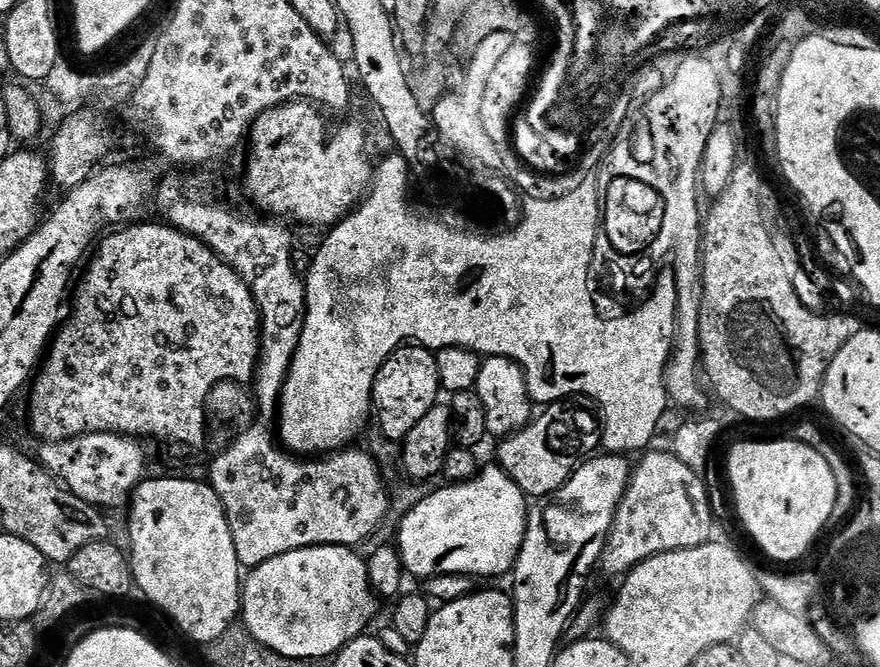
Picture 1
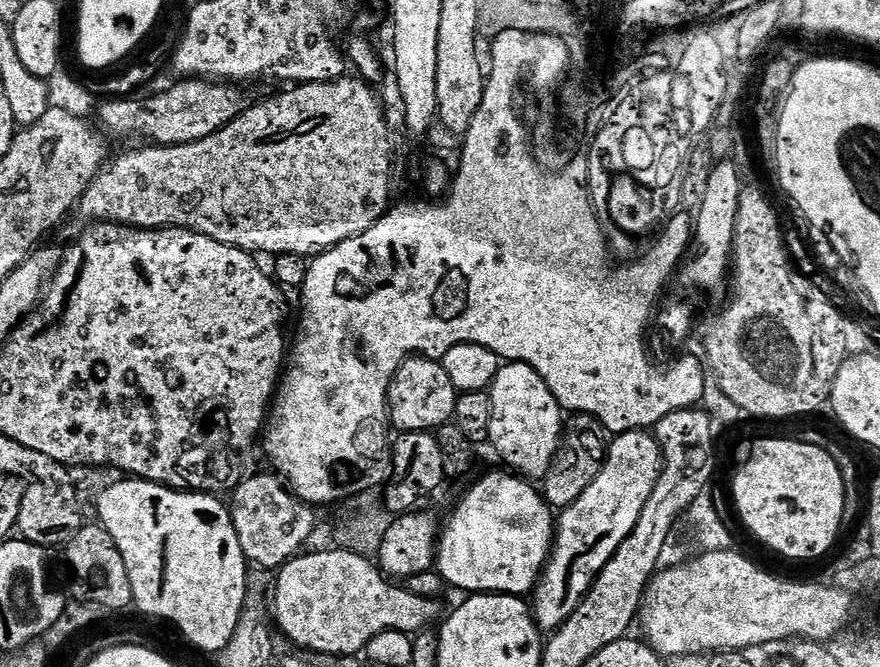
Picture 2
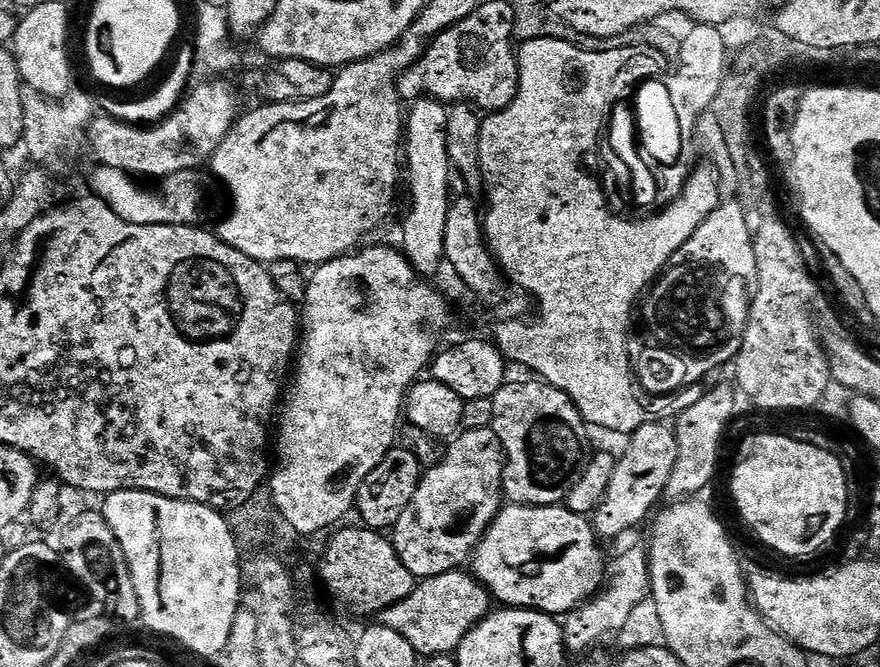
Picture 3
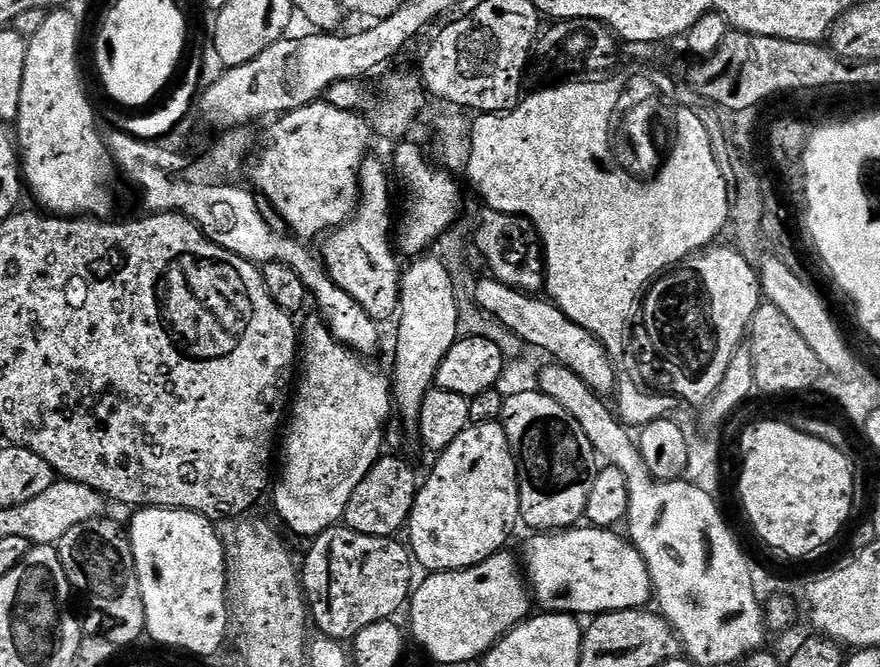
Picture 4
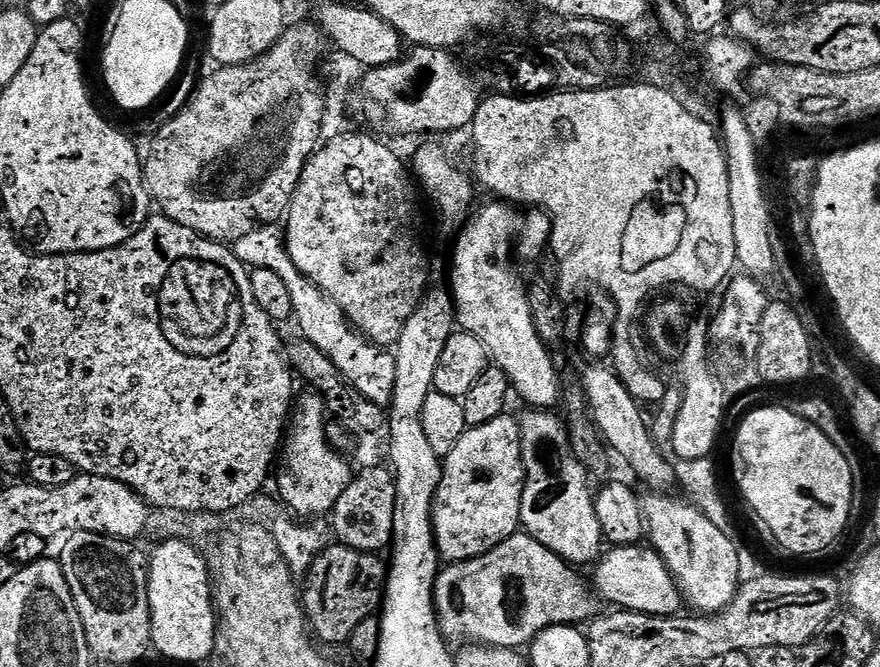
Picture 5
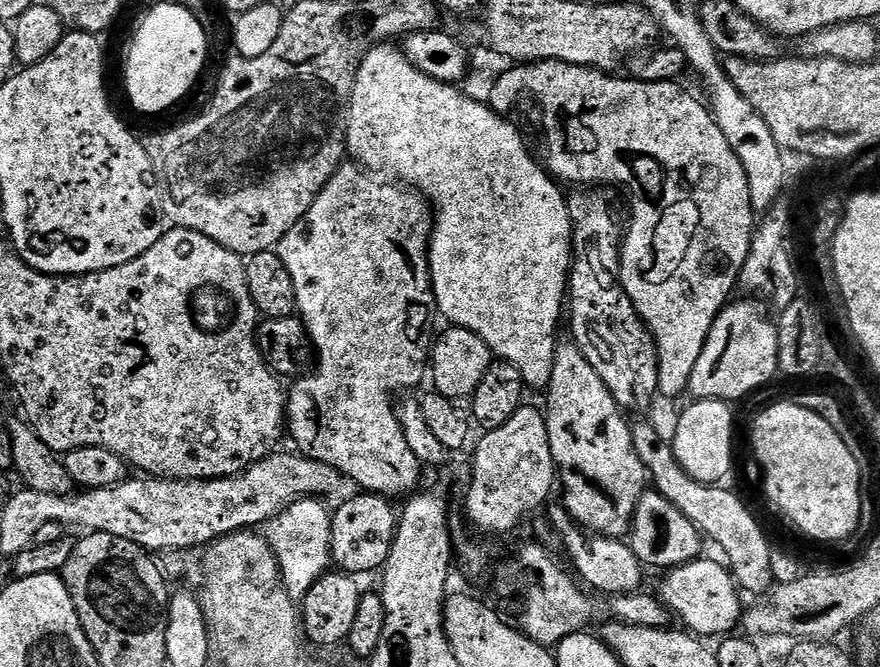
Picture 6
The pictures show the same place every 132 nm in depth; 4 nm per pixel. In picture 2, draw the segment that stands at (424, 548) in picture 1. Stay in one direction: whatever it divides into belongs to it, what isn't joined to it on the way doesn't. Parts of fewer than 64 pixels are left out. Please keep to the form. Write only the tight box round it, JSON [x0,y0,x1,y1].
[435,471,556,597]

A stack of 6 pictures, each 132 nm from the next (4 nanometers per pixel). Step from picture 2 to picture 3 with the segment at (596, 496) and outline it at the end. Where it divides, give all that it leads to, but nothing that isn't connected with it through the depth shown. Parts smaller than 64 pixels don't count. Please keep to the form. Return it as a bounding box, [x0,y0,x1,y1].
[594,423,678,538]

